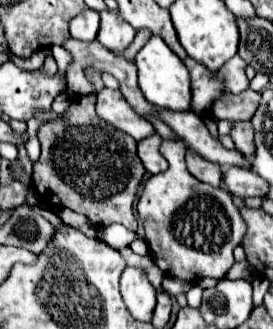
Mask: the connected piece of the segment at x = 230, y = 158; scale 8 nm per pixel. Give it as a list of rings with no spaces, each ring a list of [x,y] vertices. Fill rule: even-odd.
[[[158,108],[156,114],[158,120],[168,124],[170,130],[176,134],[176,138],[180,138],[188,146],[188,150],[196,152],[198,156],[216,162],[220,166],[250,166],[238,150],[226,150],[218,140],[214,140],[206,130],[202,118],[192,110],[174,112]]]

